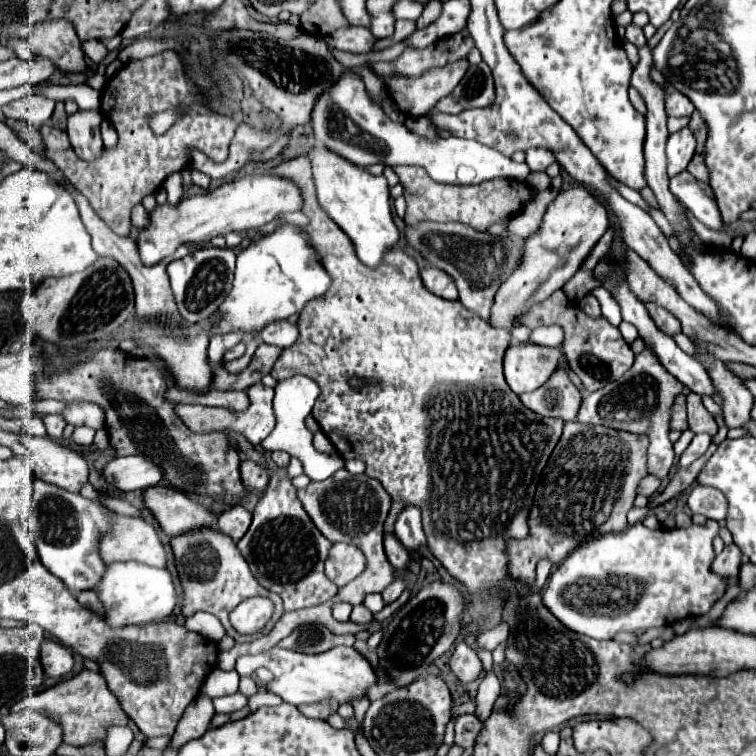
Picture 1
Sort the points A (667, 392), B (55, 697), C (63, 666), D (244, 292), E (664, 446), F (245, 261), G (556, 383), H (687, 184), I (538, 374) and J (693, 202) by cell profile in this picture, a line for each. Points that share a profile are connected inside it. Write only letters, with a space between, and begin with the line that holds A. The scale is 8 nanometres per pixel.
A E
B
C
D F
G
H J
I

